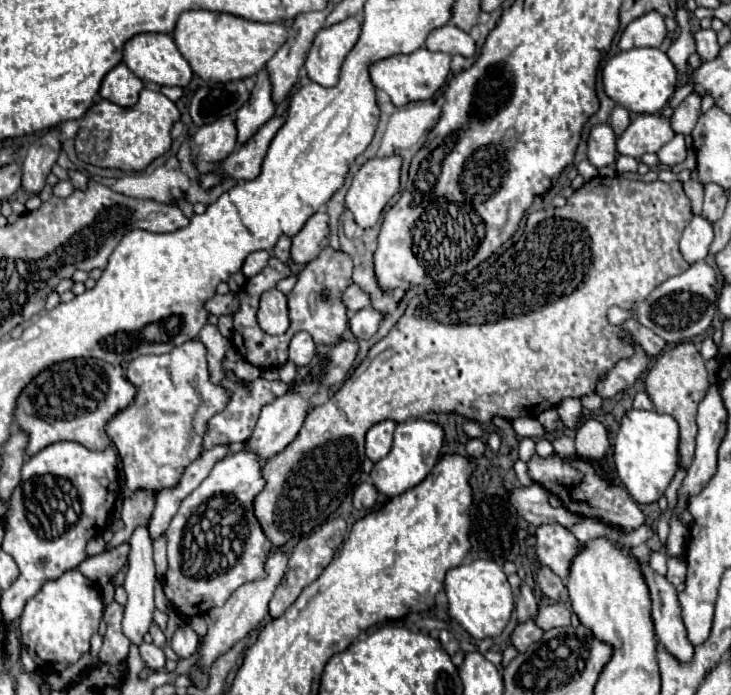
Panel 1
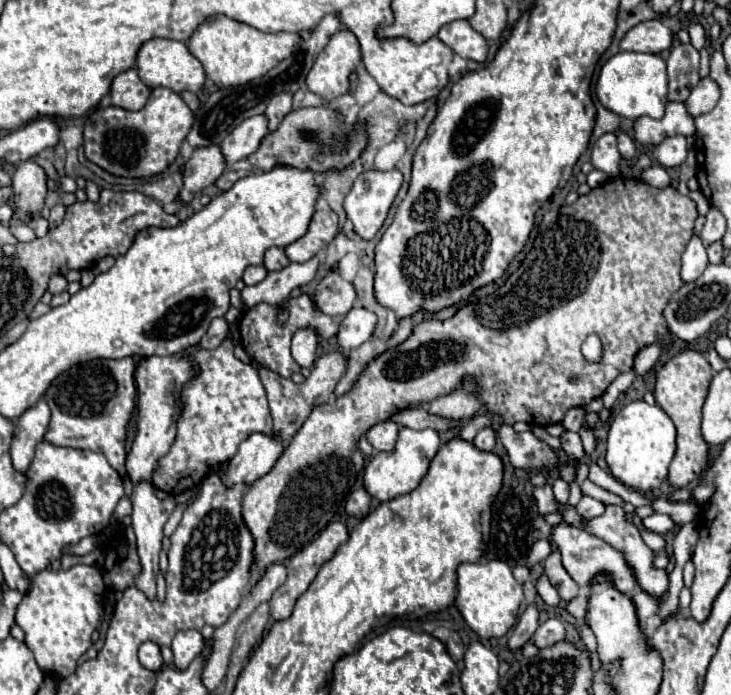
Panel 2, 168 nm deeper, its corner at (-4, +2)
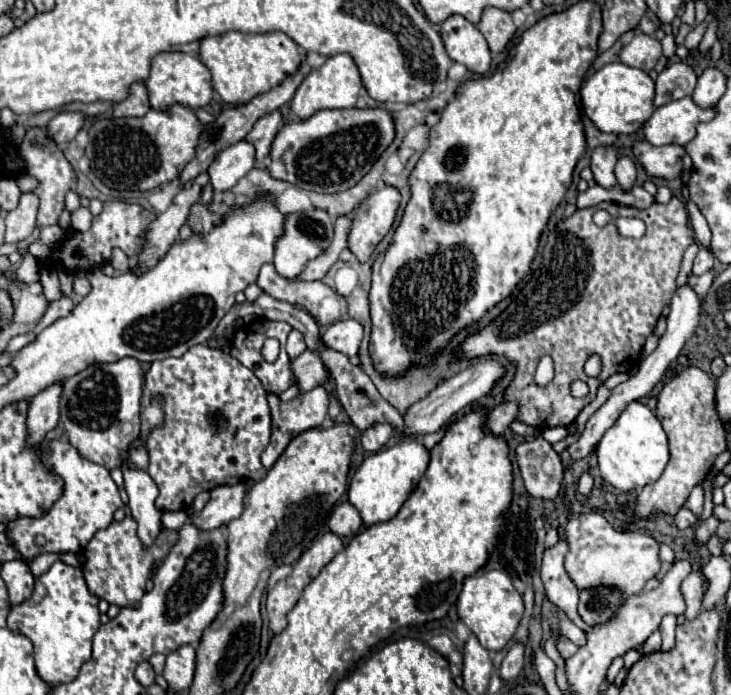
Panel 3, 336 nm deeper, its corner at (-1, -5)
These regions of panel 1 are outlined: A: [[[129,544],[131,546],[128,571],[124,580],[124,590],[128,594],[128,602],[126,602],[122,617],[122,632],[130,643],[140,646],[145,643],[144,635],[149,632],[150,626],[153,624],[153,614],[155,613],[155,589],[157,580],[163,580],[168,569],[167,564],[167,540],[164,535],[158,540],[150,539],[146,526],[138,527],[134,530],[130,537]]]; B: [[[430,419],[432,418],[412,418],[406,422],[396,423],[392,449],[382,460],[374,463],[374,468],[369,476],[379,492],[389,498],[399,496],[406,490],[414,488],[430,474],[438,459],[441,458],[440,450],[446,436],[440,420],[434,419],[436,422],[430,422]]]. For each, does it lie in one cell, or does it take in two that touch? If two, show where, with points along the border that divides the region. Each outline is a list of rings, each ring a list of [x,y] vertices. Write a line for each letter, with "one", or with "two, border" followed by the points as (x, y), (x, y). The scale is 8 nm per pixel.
A: two, border (153, 541), (152, 561), (157, 579)
B: one

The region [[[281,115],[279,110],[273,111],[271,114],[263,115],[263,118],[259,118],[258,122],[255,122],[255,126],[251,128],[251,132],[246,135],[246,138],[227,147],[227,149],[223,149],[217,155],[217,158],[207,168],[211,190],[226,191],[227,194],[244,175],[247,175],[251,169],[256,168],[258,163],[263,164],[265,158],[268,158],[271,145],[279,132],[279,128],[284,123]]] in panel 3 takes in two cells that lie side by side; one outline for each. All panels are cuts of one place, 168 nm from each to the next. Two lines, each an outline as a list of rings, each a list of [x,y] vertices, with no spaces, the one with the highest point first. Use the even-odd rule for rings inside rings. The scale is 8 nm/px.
[[[279,110],[263,115],[263,118],[259,118],[258,122],[255,122],[250,134],[246,135],[247,142],[255,146],[256,160],[259,164],[263,164],[265,158],[268,158],[273,140],[284,123],[281,115]]]
[[[246,138],[241,139],[223,149],[207,168],[210,189],[226,191],[227,194],[244,175],[257,166],[255,146],[247,142]]]

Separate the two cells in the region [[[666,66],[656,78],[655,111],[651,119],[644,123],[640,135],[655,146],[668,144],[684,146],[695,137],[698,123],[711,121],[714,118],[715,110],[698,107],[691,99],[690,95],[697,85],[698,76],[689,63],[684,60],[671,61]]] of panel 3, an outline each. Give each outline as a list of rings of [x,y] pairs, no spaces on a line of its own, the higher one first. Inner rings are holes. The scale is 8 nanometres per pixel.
[[[684,60],[671,61],[656,78],[654,105],[662,107],[671,101],[690,97],[697,85],[698,76]]]
[[[691,97],[656,107],[651,119],[644,123],[641,137],[651,145],[687,145],[696,134],[698,123],[711,121],[715,110],[695,105]]]

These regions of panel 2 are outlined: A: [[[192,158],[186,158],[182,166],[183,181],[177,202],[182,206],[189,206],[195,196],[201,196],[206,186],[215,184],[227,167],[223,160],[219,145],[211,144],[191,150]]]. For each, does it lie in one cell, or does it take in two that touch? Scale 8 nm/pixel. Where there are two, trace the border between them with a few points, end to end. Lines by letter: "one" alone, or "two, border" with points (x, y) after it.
A: one

